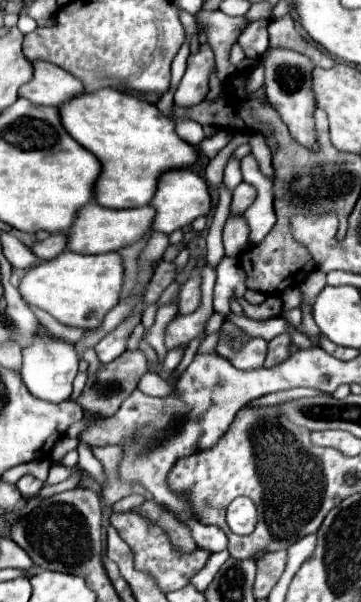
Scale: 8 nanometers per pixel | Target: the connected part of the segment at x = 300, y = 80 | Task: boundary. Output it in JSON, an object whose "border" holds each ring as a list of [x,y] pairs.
{"border":[[[270,49],[262,55],[262,63],[266,69],[266,95],[274,109],[282,115],[284,123],[288,125],[294,141],[302,143],[308,149],[316,149],[316,131],[314,131],[314,111],[316,99],[312,93],[312,61],[296,51],[288,49]]]}

